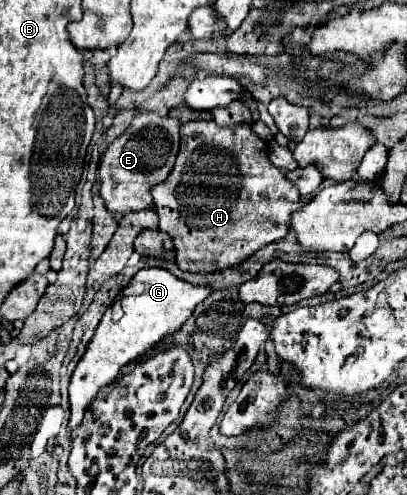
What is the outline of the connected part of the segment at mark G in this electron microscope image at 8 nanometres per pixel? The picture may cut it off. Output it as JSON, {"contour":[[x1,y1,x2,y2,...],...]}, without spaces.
{"contour":[[162,268,140,270,116,296,114,304,102,316,82,360,78,362,72,380,70,380,70,428,76,428,82,418,86,406,94,400,100,388,112,384,128,362,146,354,156,342,174,334,184,320,194,312,196,304,200,304,212,290,206,286,192,286,184,280,178,280,170,272]]}

